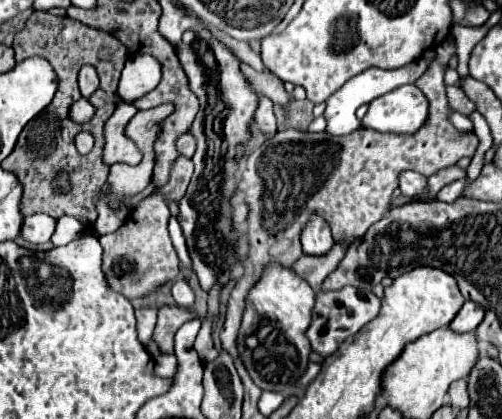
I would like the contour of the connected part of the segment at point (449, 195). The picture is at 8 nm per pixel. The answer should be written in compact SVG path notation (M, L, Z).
M455 180L453 184L447 184L445 188L439 190L437 200L441 200L441 202L455 202L461 196L463 186L465 186L465 180Z

